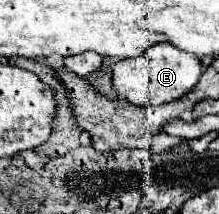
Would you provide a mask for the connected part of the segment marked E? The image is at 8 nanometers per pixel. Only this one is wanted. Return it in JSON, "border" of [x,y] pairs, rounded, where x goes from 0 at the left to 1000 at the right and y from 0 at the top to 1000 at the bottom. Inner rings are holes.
{"border":[[[726,201],[680,220],[644,266],[534,285],[516,304],[516,416],[534,425],[543,463],[635,500],[689,500],[836,453],[863,416],[890,407],[918,350],[927,313],[890,257],[863,257],[854,238],[826,238],[772,201]]]}

